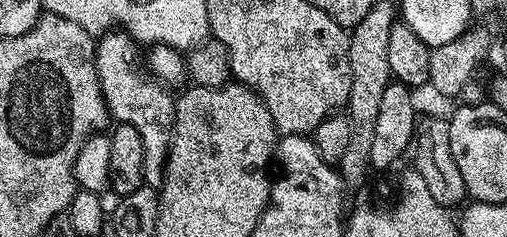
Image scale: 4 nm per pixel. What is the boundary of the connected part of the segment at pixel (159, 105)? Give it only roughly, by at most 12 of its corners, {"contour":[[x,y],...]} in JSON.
{"contour":[[99,35],[96,71],[109,115],[132,124],[144,185],[158,188],[172,147],[169,87],[136,63],[138,43]]}

